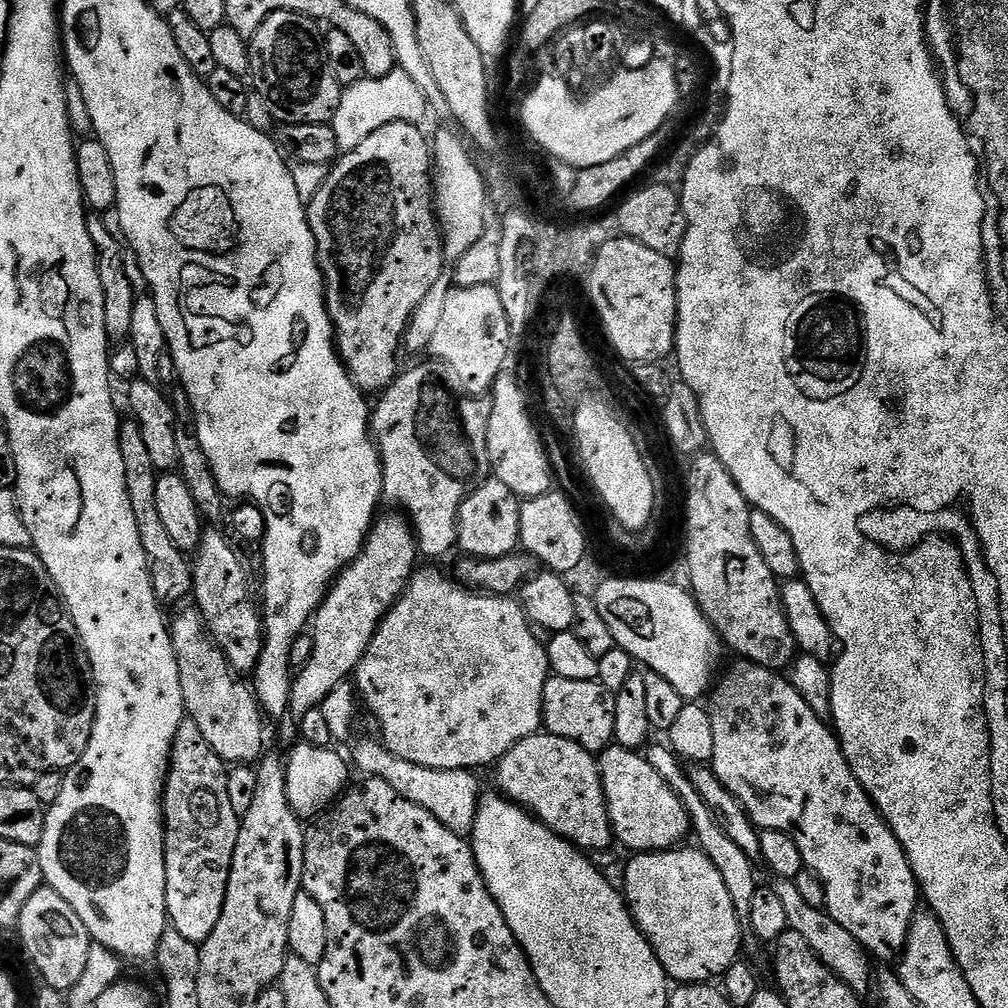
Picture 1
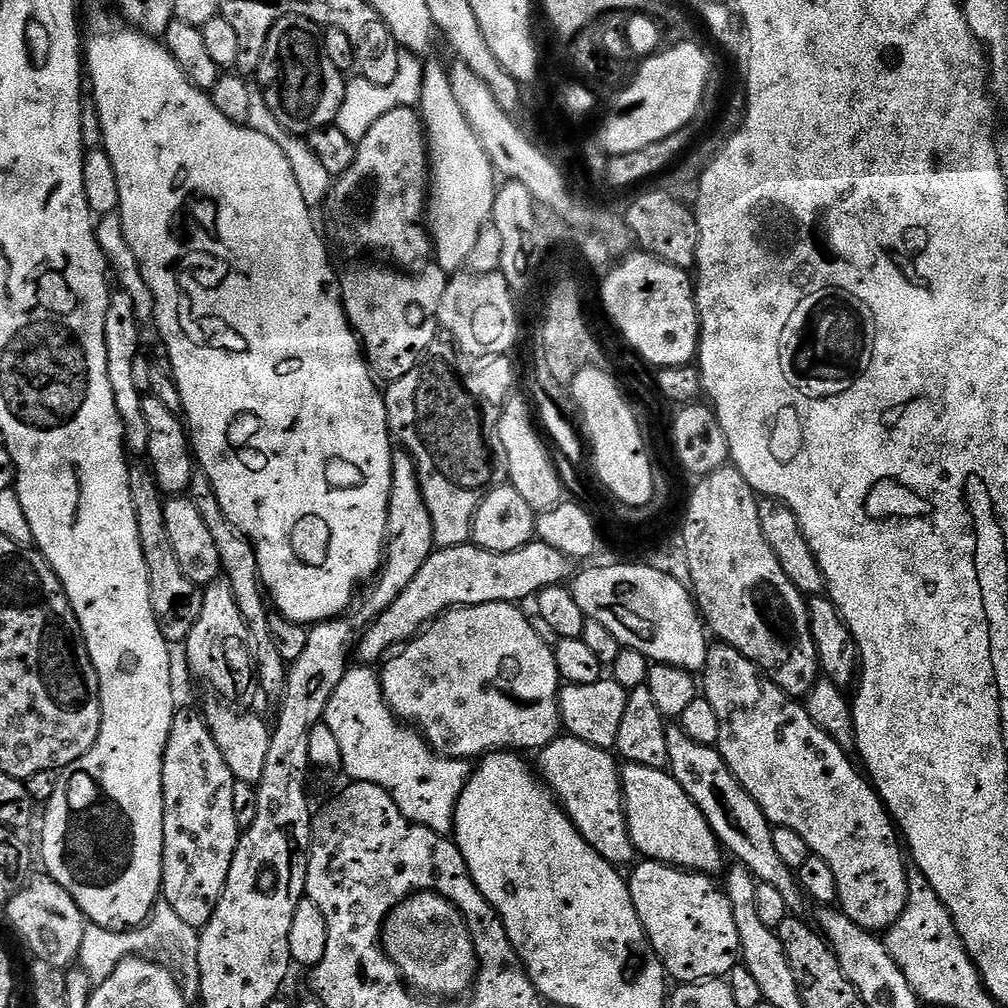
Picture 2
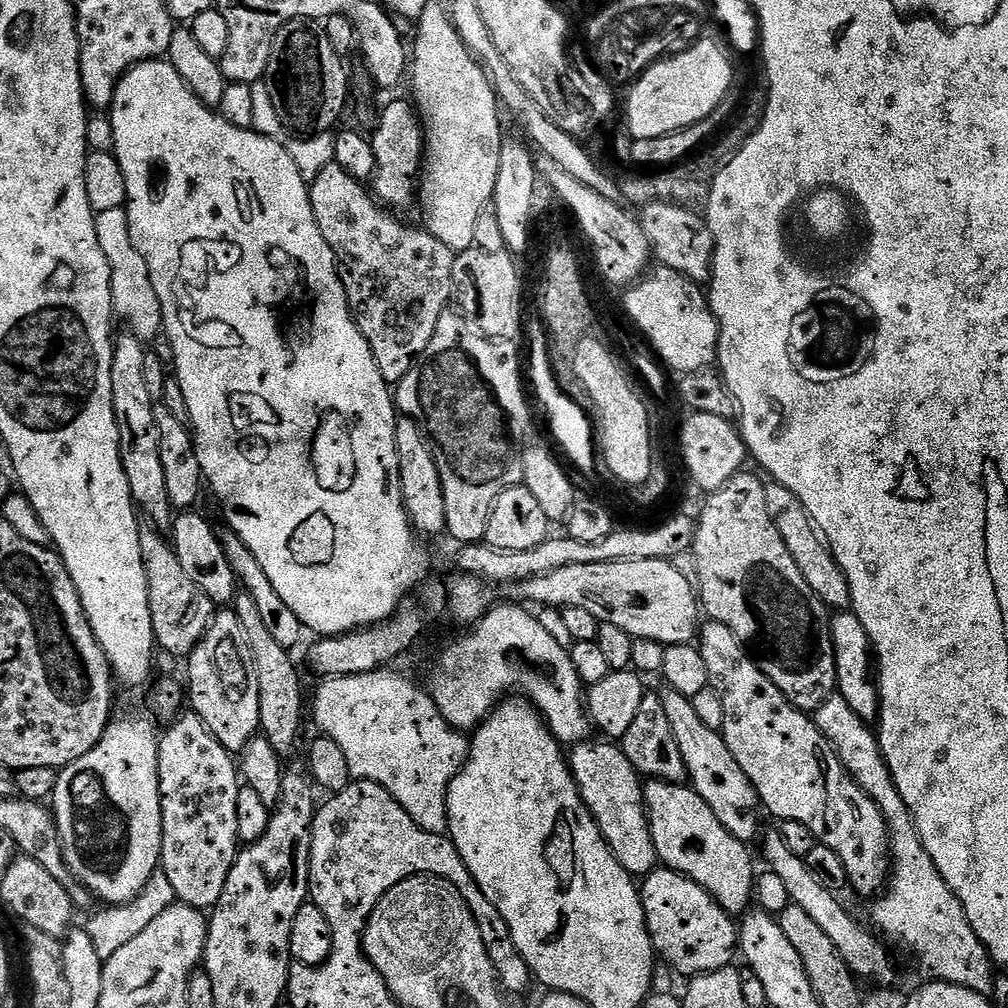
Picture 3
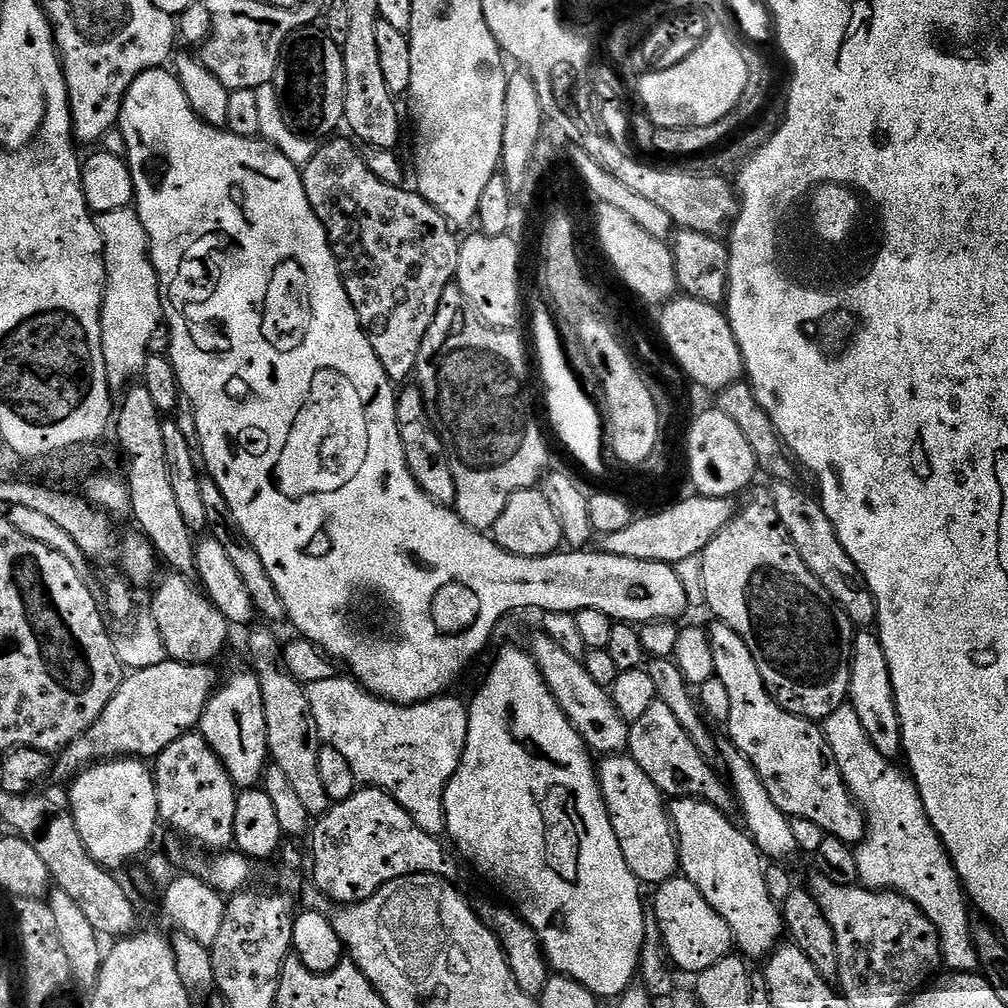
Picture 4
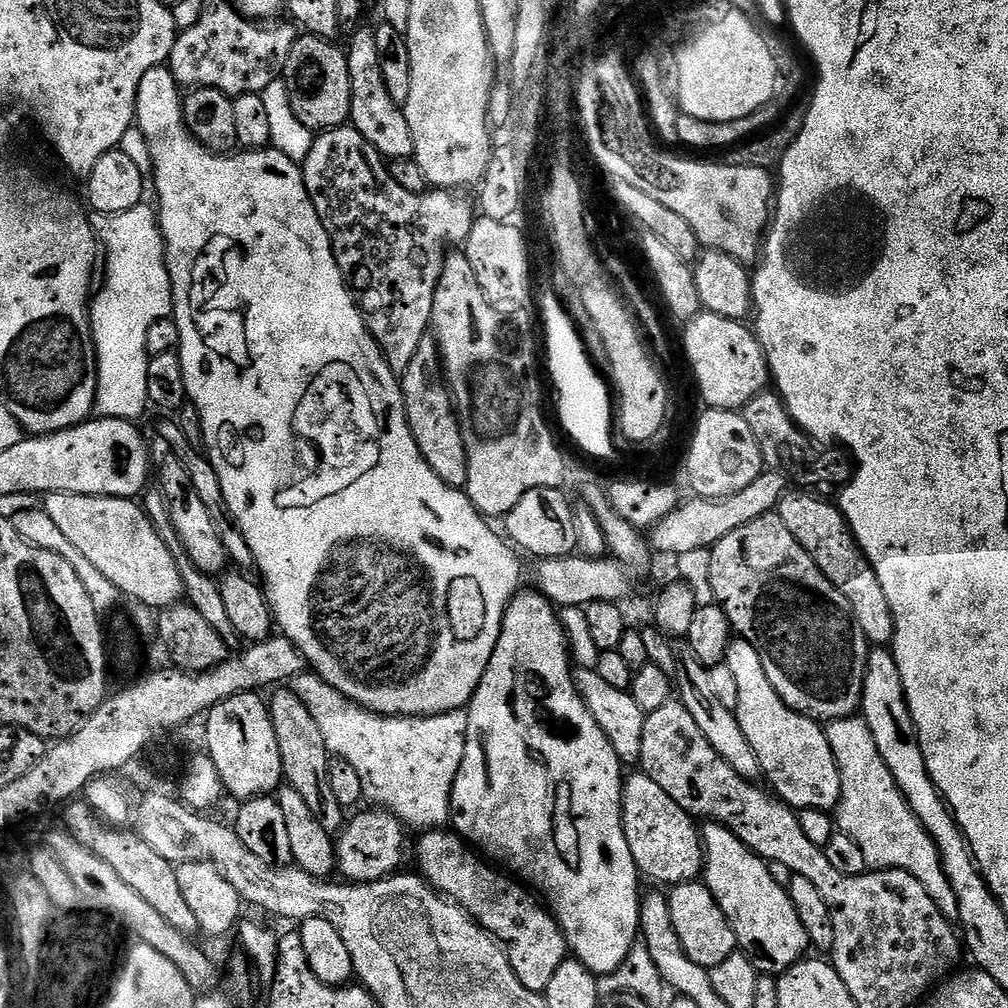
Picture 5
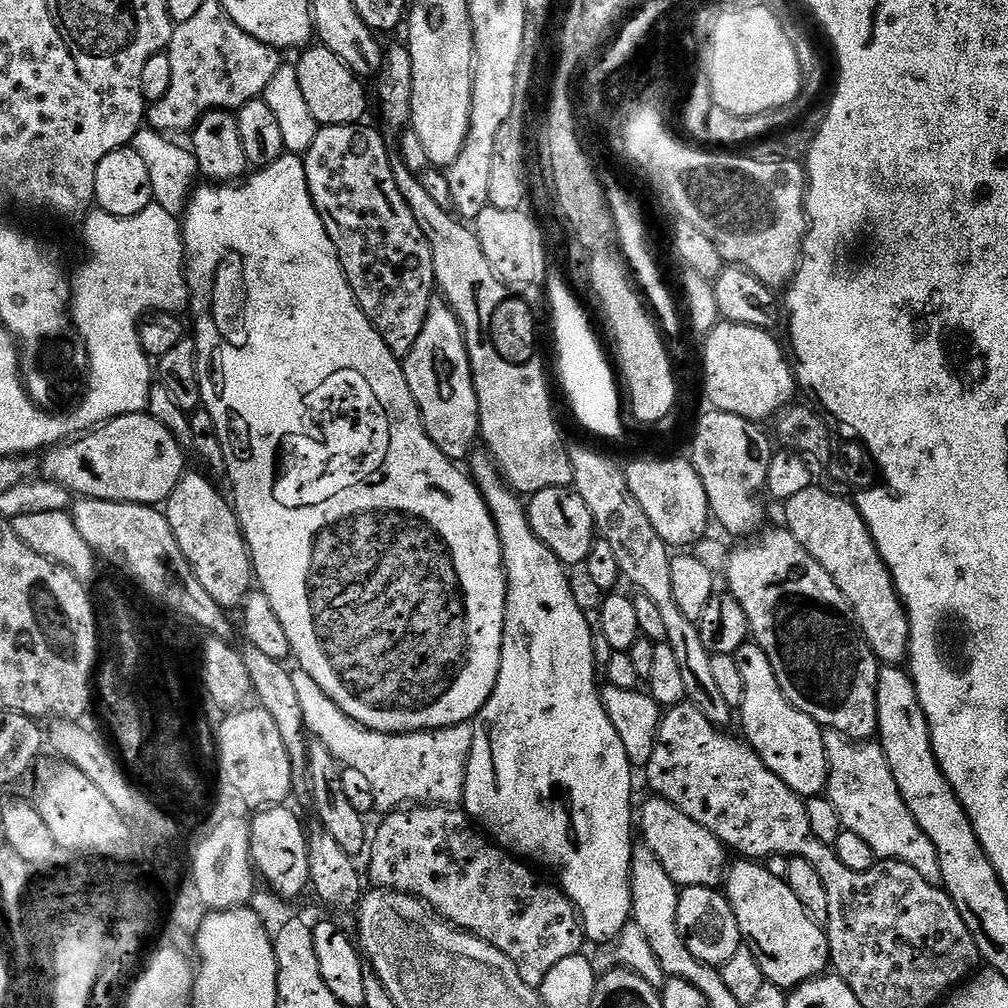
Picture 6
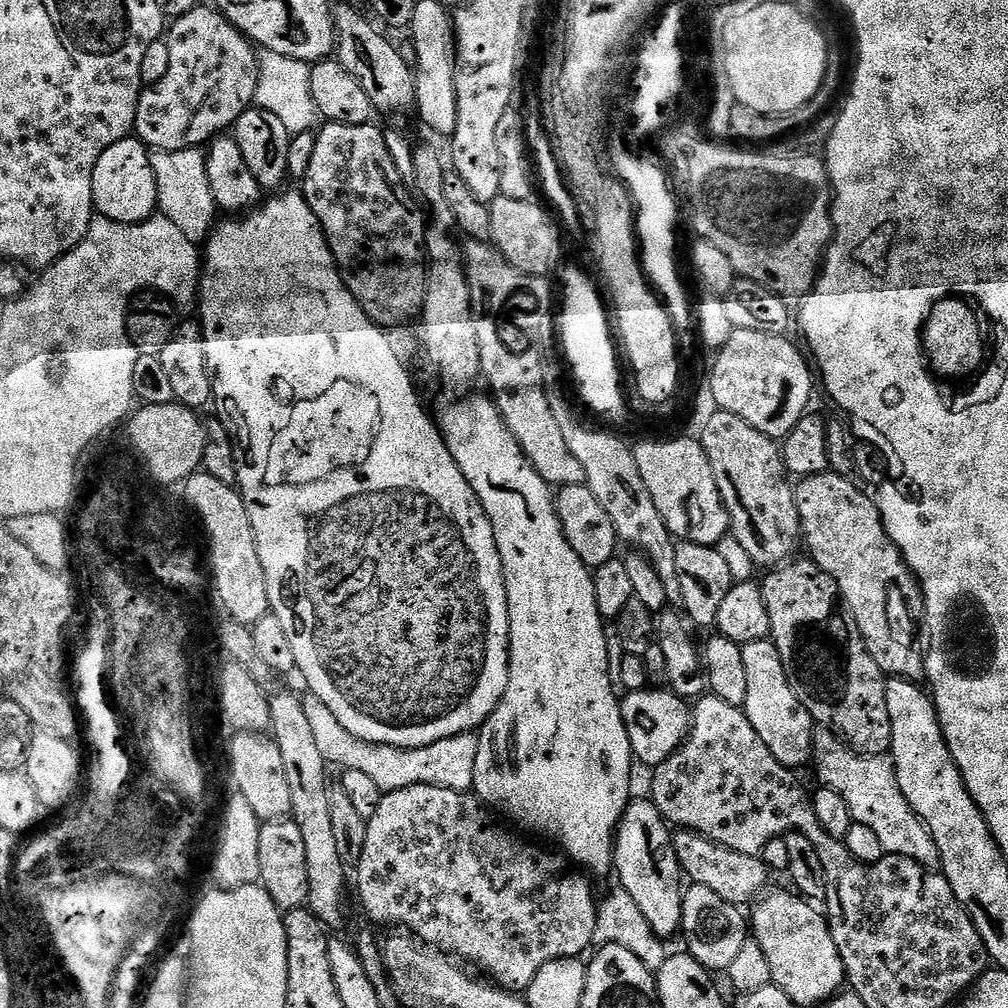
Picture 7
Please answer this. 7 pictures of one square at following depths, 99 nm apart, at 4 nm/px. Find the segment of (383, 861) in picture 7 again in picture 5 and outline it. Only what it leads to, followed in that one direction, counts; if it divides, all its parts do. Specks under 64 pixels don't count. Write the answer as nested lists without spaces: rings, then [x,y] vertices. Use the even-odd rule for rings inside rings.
[[[428,830],[421,836],[424,837],[416,844],[419,875],[499,941],[508,953],[514,974],[518,974],[518,982],[522,982],[526,990],[543,994],[550,986],[550,978],[554,978],[554,970],[558,970],[570,956],[551,912],[519,879],[497,870],[487,859],[477,855],[455,831]]]

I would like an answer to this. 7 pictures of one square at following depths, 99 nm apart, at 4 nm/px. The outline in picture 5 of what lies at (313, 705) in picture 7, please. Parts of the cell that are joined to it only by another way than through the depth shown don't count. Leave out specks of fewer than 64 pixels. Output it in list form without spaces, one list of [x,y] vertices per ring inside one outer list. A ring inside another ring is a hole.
[[[308,670],[291,680],[290,690],[302,698],[302,702],[306,702],[306,710],[310,710],[318,730],[322,730],[322,738],[326,741],[329,753],[335,759],[345,760],[354,766],[358,778],[362,778],[364,800],[372,803],[369,805],[391,812],[409,829],[440,830],[449,823],[454,778],[458,778],[462,754],[466,754],[467,711],[447,712],[441,716],[379,716],[346,698],[346,694],[338,694],[334,686]]]

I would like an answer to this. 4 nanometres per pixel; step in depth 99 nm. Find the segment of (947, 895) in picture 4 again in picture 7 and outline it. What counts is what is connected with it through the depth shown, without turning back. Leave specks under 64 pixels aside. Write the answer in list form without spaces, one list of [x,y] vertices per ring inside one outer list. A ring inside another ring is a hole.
[[[817,727],[812,733],[811,763],[816,764],[816,776],[820,779],[819,783],[830,790],[838,790],[838,794],[842,794],[842,798],[846,798],[846,806],[850,806],[853,821],[866,826],[869,830],[874,830],[874,834],[882,841],[887,855],[905,856],[929,870],[940,868],[938,842],[934,842],[930,830],[920,821],[918,814],[914,814],[910,802],[906,802],[906,794],[902,794],[902,790],[898,786],[898,774],[891,755],[859,756],[831,728]]]

